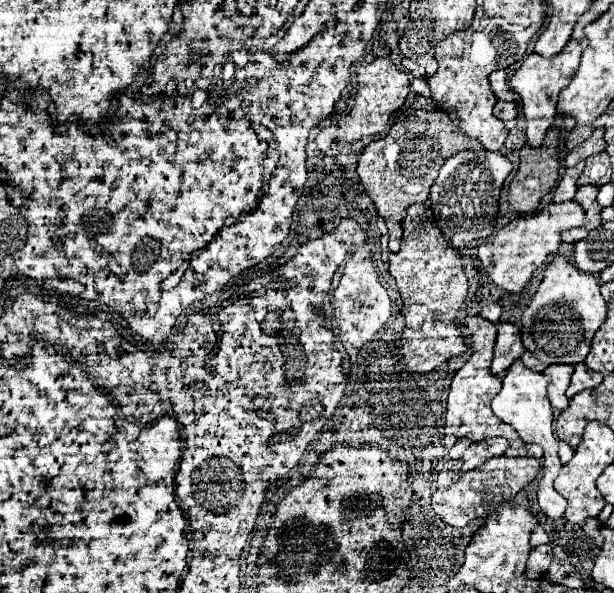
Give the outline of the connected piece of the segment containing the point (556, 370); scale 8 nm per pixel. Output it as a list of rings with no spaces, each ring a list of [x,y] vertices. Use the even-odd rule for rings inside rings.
[[[550,365],[544,373],[550,375],[550,385],[548,385],[548,399],[552,403],[552,407],[556,409],[566,409],[568,407],[568,397],[564,395],[564,391],[570,385],[570,377],[572,377],[574,367],[568,365]]]

